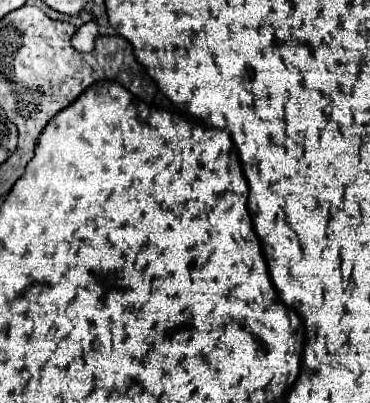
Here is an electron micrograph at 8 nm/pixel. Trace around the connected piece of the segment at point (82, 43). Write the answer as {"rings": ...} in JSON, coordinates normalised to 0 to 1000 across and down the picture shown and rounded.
{"rings":[[[235,52],[230,62],[219,62],[197,92],[197,117],[219,132],[246,127],[251,122],[251,97],[268,87],[268,57],[262,52]]]}

